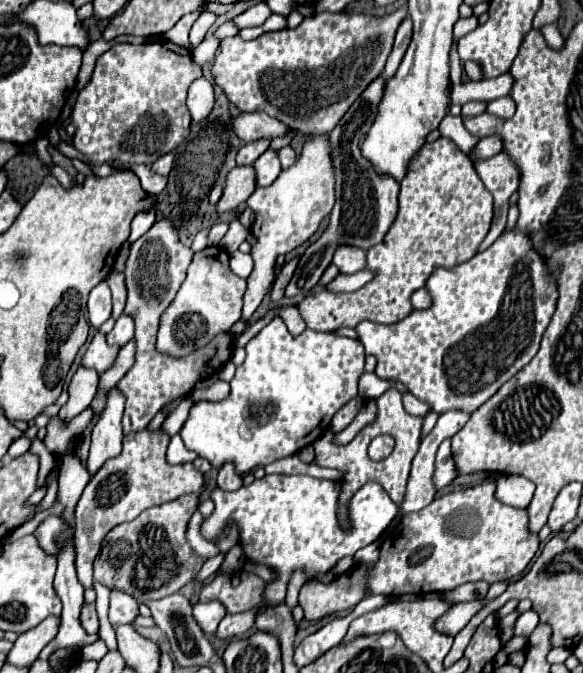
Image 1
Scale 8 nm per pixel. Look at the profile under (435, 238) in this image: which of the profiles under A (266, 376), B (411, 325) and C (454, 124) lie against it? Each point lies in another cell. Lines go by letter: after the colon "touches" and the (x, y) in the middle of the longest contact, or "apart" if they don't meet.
A: touches (319, 331)
B: touches (449, 267)
C: touches (455, 144)

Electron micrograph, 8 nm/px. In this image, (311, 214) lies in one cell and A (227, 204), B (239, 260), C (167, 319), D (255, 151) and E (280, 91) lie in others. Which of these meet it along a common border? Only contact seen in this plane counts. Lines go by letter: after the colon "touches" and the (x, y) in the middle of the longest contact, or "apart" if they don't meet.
A: touches (249, 195)
B: touches (253, 265)
C: touches (242, 298)
D: apart
E: touches (318, 135)

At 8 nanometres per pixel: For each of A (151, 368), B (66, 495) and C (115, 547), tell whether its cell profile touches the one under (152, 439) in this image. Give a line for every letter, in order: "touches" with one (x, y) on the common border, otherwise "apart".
A: touches (134, 431)
B: touches (78, 500)
C: touches (132, 520)

